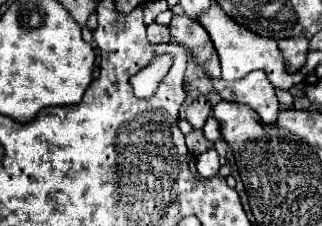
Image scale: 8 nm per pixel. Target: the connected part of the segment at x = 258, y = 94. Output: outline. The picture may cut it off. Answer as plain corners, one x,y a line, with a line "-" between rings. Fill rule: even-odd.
255,70
241,78
237,82
237,88
231,90
229,94
223,96
227,102
235,104
245,104
251,106
265,124
273,124
277,120
279,112
279,102
275,96
275,88
269,84
265,72

